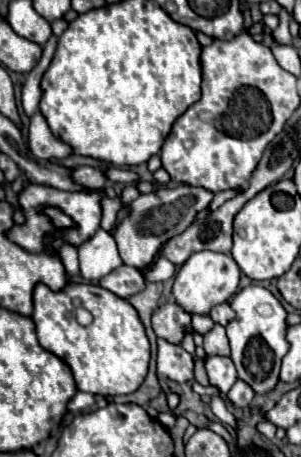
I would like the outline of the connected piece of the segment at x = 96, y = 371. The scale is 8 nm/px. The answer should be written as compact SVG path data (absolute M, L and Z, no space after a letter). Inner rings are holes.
M69 282L65 288L53 292L45 284L37 284L33 292L33 322L37 326L39 344L51 350L65 364L71 366L77 388L93 395L115 396L131 394L141 386L149 370L149 340L137 310L123 298L97 284ZM73 300L81 300L83 308L93 314L89 326L81 326L75 320Z

